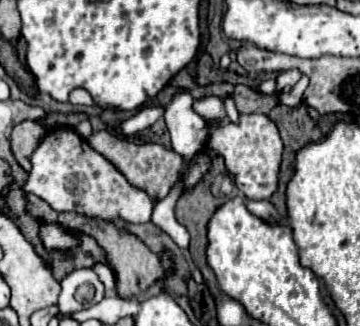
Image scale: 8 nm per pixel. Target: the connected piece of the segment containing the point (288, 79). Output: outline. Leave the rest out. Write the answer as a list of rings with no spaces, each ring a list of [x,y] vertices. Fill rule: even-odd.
[[[286,70],[286,72],[282,72],[278,78],[276,78],[276,82],[278,82],[278,90],[290,90],[298,80],[300,80],[300,72],[298,70]]]

